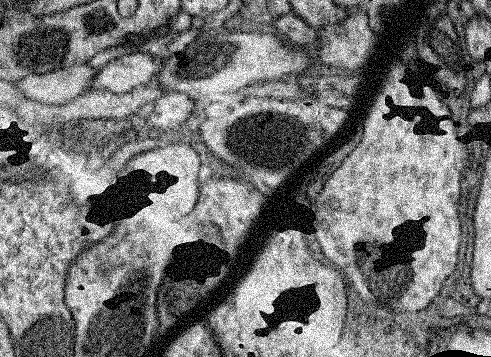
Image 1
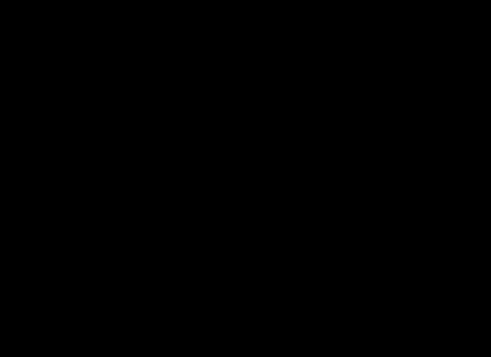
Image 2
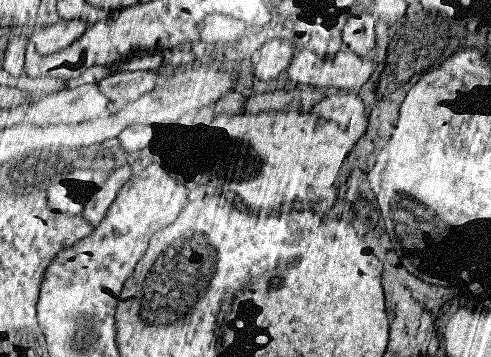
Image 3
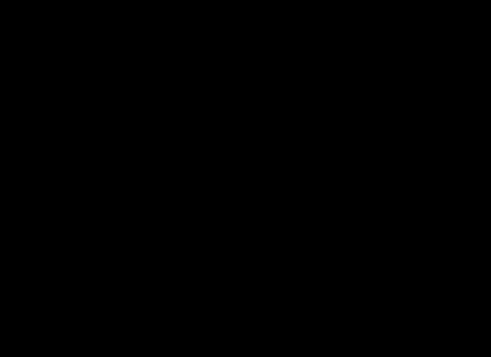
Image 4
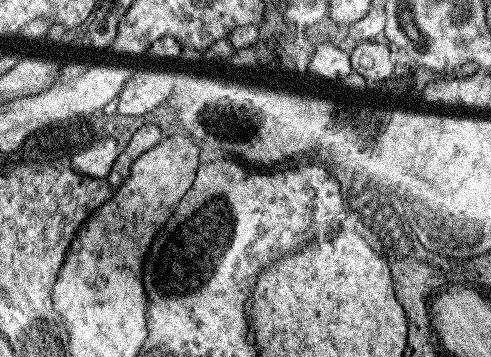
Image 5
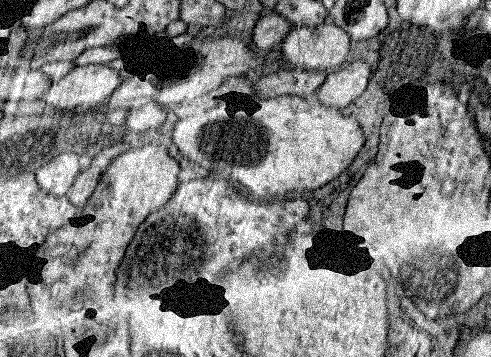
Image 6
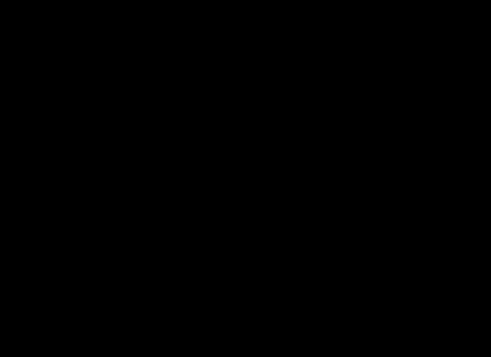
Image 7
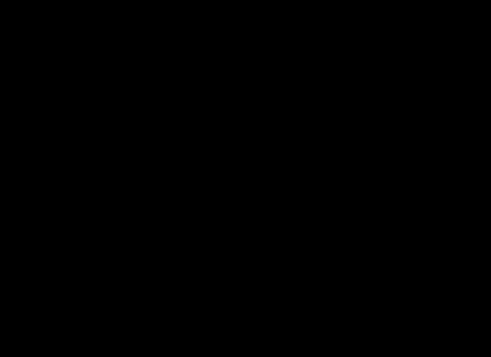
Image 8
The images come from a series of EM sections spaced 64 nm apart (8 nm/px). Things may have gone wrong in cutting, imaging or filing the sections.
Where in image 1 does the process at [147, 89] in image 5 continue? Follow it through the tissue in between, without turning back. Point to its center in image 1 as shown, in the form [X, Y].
[172, 110]

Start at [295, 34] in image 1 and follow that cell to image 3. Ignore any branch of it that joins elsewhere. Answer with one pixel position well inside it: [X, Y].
[272, 59]

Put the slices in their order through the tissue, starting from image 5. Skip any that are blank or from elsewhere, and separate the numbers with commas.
5, 3, 6, 1

